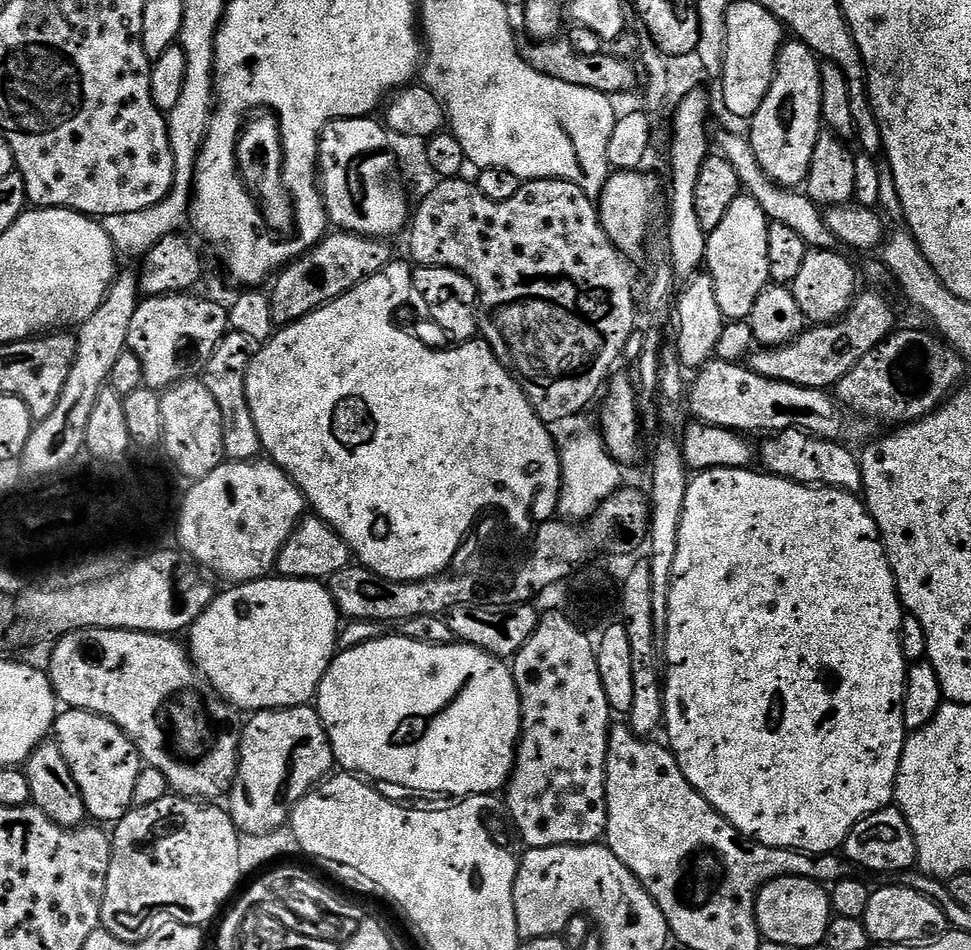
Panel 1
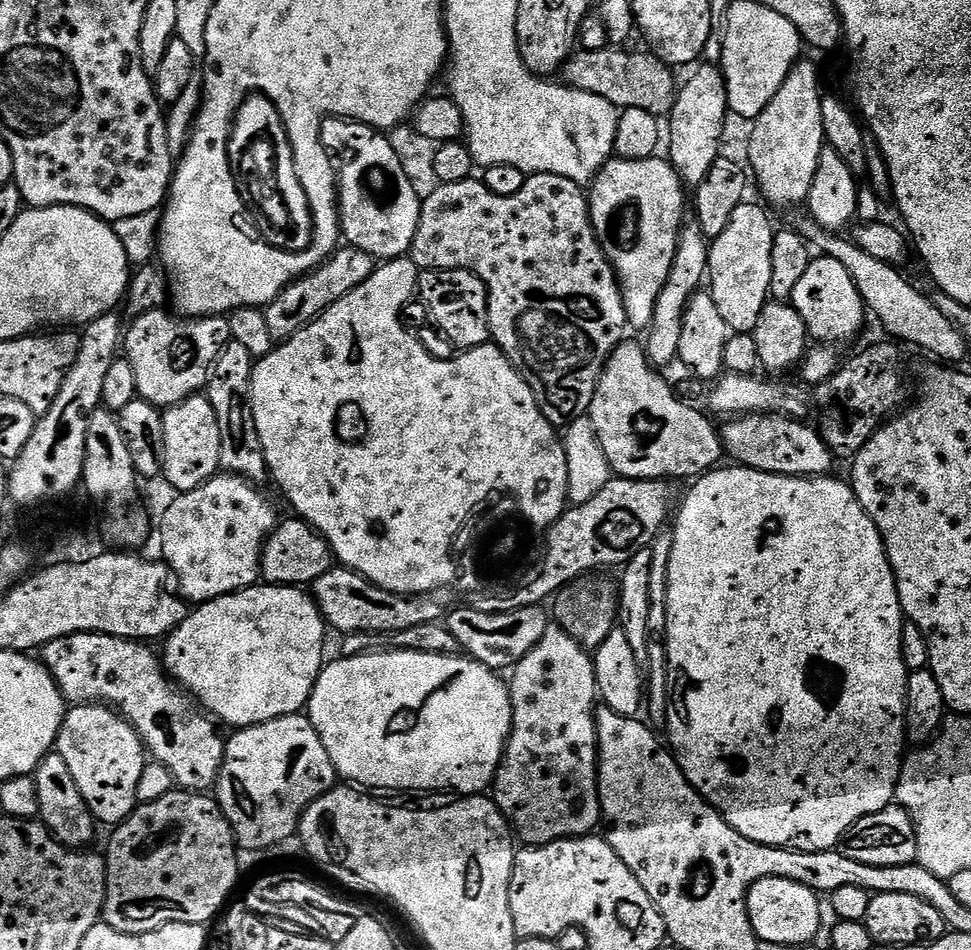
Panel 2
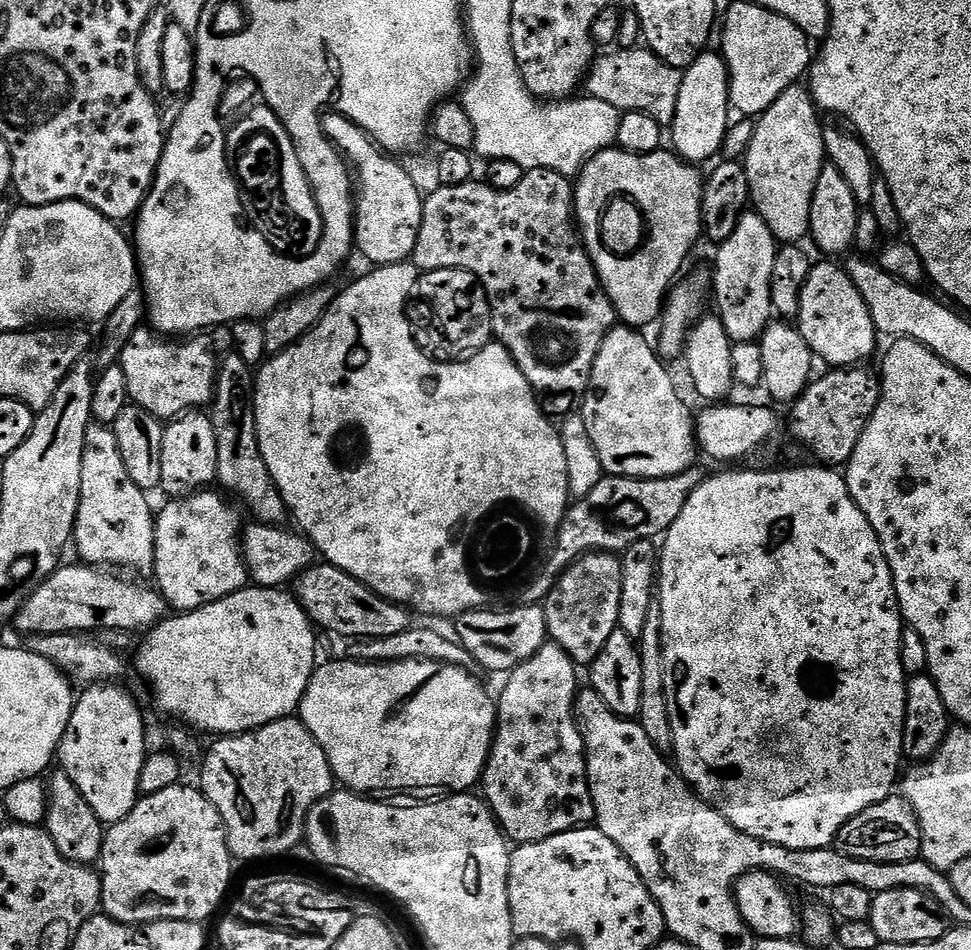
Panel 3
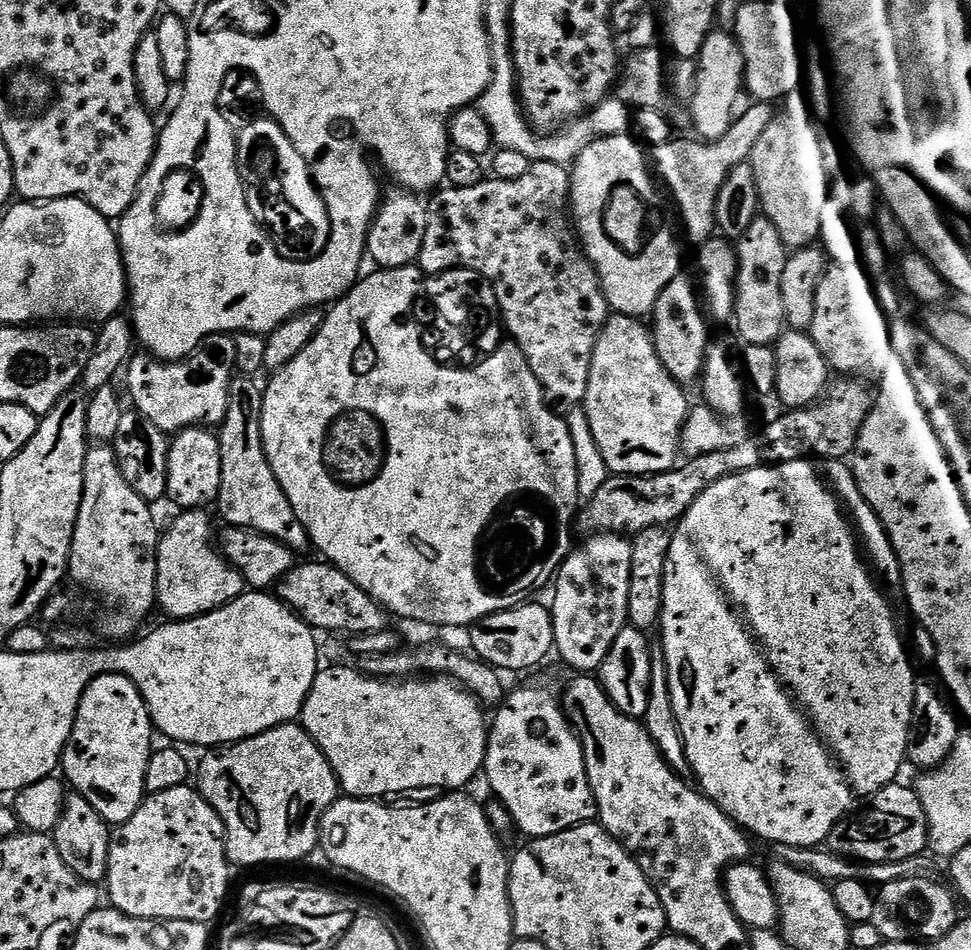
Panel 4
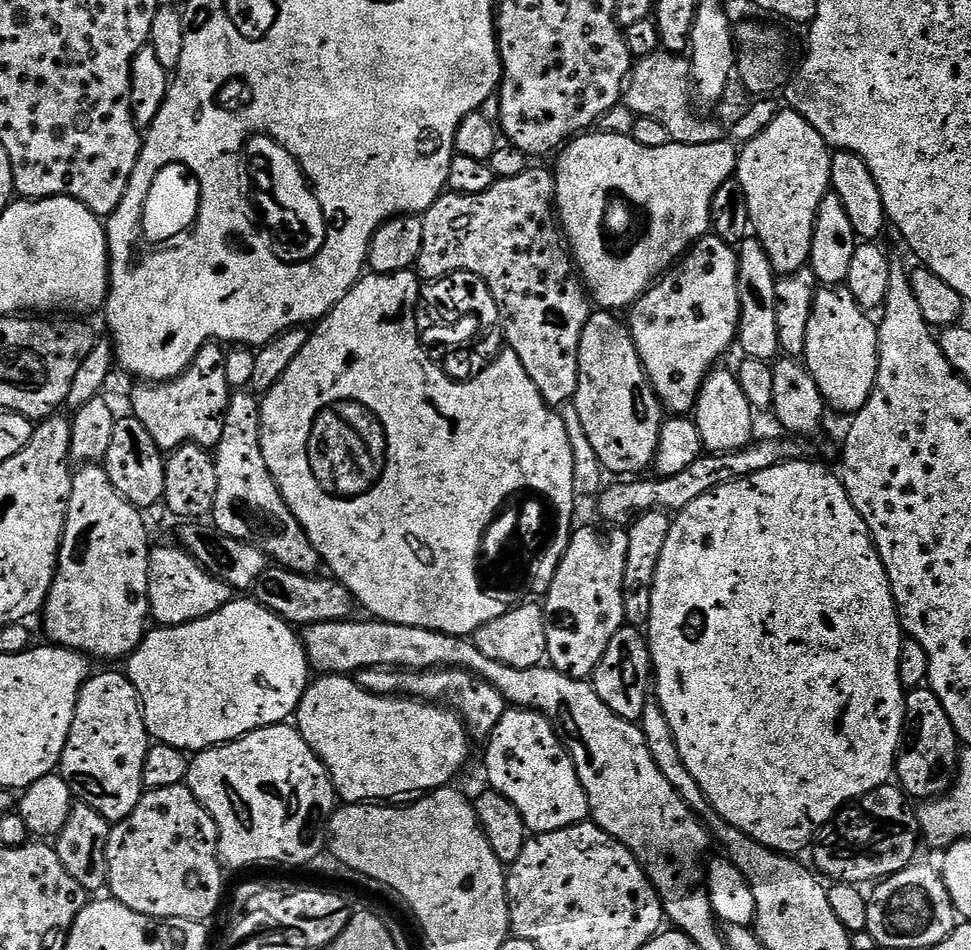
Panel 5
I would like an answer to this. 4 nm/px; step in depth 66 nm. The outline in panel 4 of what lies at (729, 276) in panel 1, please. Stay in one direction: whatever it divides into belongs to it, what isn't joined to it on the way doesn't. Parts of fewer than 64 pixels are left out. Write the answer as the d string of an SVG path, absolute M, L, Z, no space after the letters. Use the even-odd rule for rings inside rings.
M757 218L735 245L735 283L732 298L731 323L736 323L741 345L767 348L775 345L785 331L784 311L780 298L780 278L786 250L775 236L768 221Z

